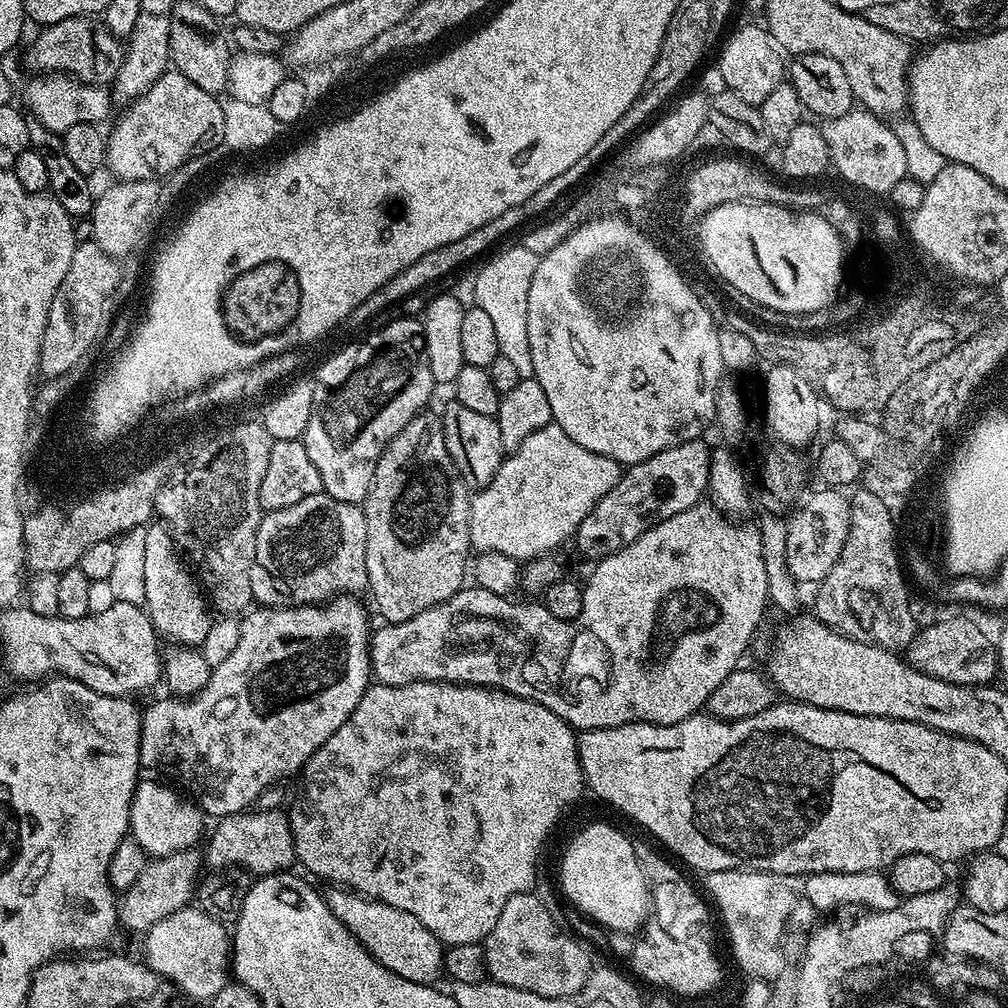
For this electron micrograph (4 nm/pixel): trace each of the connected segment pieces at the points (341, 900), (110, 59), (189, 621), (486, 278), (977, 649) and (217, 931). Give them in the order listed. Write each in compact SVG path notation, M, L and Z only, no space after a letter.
M339 886L327 889L326 899L330 910L342 923L364 944L368 953L384 964L394 974L419 984L437 983L436 979L444 972L445 945L414 914L406 914L406 910L398 910L394 906L384 904L381 900L370 900L359 892L345 890Z
M75 16L45 25L31 42L24 58L31 71L40 74L65 74L85 84L111 83L124 59L123 45L101 23L92 23L89 16Z
M160 522L153 523L146 534L146 598L143 607L152 619L152 629L157 637L164 639L165 636L176 646L198 646L206 634L210 634L214 616L197 577L186 564L184 569L183 563L185 561L167 527Z
M517 244L496 255L484 265L474 280L475 305L484 310L493 320L497 331L498 346L501 356L509 358L517 367L521 380L534 378L533 363L530 361L530 342L527 333L527 317L530 282L539 262L539 253L523 244Z
M964 616L936 620L917 631L908 643L906 659L912 667L951 684L988 686L997 679L997 645L978 625Z
M197 906L180 908L143 933L143 963L165 976L189 1001L207 1002L230 983L230 932Z

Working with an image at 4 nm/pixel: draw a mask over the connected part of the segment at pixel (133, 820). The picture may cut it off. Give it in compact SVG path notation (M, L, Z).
M141 779L136 786L129 808L131 837L142 846L145 855L155 858L183 852L193 847L204 828L205 815L189 797L184 798L174 789L158 782Z

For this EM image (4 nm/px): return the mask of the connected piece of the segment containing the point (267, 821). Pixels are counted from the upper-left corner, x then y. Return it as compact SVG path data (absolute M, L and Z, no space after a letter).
M276 808L245 810L229 816L221 816L215 821L216 829L208 840L206 864L212 870L228 870L231 864L249 868L257 877L268 876L271 872L283 872L297 863L294 850L292 821Z

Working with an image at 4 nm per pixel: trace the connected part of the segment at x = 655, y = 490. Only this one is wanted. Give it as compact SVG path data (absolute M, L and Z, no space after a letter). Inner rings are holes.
M700 438L687 440L654 454L649 460L625 467L619 482L577 526L574 537L577 550L589 562L603 560L646 534L657 520L682 514L701 503L706 496L708 467L712 461L712 452L704 442Z

